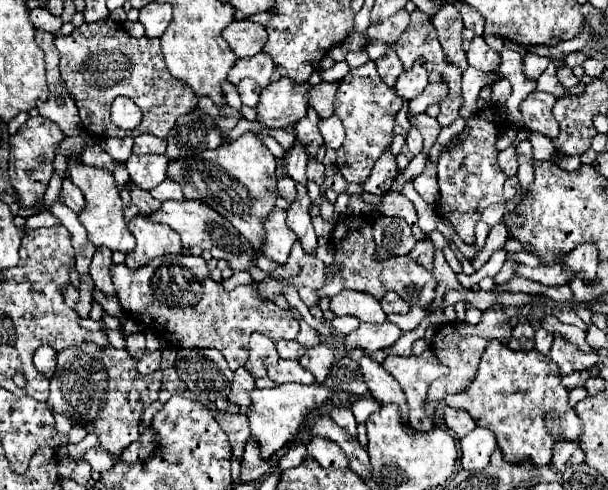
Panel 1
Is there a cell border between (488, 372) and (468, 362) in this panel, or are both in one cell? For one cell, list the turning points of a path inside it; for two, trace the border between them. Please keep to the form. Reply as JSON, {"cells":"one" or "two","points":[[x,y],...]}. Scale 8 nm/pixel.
{"cells":"two","points":[[444,406],[444,400],[449,395],[466,391],[468,386],[476,379],[482,354],[491,341],[497,340],[502,342],[502,344],[508,345]]}

